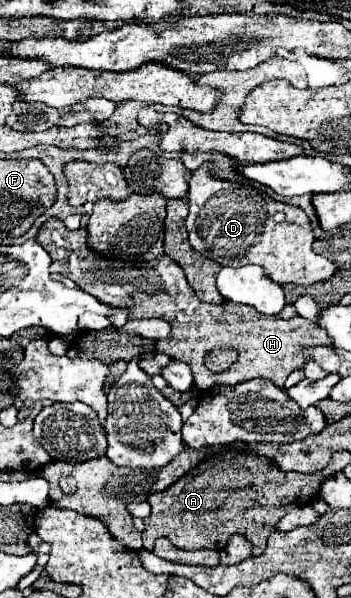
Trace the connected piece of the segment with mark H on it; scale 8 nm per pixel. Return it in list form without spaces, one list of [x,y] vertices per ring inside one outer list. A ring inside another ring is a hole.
[[[48,218],[38,230],[36,242],[42,244],[44,250],[50,254],[52,274],[72,278],[82,290],[108,306],[130,306],[130,318],[164,318],[166,322],[170,322],[172,334],[165,340],[157,341],[155,350],[168,354],[174,360],[186,362],[192,368],[198,390],[208,390],[216,384],[238,384],[252,378],[266,378],[272,380],[276,386],[284,386],[288,374],[302,368],[304,360],[310,358],[302,352],[302,348],[332,346],[324,330],[302,316],[286,320],[280,316],[264,316],[252,306],[240,306],[234,302],[208,304],[198,300],[180,264],[166,256],[152,260],[150,264],[146,264],[146,268],[116,268],[110,264],[108,258],[96,254],[96,250],[88,246],[86,228],[68,230],[64,220],[60,218]],[[40,234],[44,234],[44,242],[40,242]],[[216,346],[230,346],[238,354],[238,360],[222,374],[212,374],[206,368],[206,356]]]

